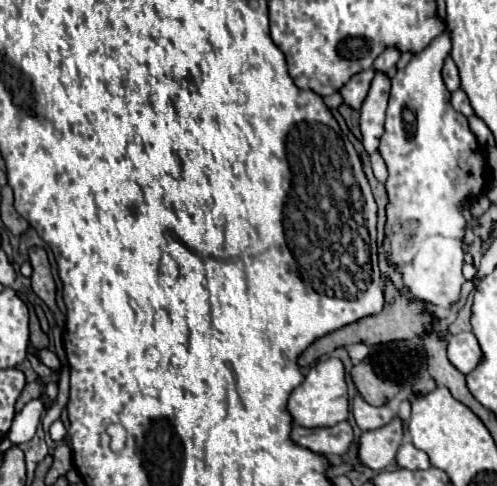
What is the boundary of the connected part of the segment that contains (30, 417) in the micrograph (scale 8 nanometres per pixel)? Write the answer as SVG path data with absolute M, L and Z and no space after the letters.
M31 400L25 404L21 412L15 414L13 424L7 432L9 440L13 444L23 444L29 442L35 436L35 430L41 422L41 412L43 412L43 400Z

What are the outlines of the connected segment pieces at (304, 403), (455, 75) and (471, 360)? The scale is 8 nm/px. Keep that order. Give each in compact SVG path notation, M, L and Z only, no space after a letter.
M329 358L317 362L305 376L303 384L299 384L289 396L289 412L293 420L307 428L317 426L335 426L347 420L349 414L349 396L347 396L347 382L345 382L345 368L339 358Z
M447 56L445 64L443 64L443 82L445 82L447 90L451 90L451 92L455 92L459 88L459 70L451 56Z
M459 332L449 338L447 358L459 372L469 374L481 360L481 348L473 332Z

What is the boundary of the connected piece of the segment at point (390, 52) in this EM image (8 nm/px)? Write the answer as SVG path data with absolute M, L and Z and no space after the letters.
M387 48L377 60L375 60L375 64L373 64L373 70L375 72L389 72L393 66L395 66L395 62L399 60L399 50L395 50L395 48Z

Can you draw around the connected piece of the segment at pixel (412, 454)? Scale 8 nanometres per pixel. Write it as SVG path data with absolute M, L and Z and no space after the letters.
M411 442L401 444L401 448L397 450L397 464L407 470L429 470L431 468L427 454L423 450L417 450Z

